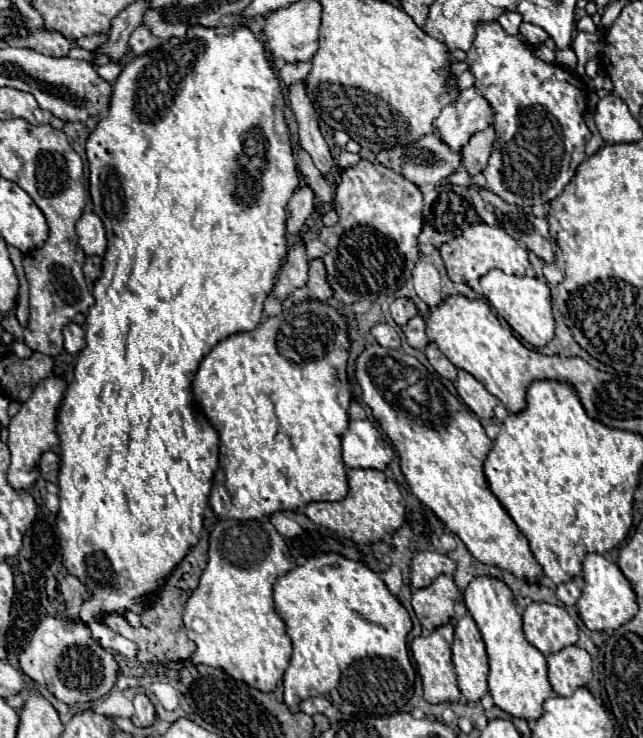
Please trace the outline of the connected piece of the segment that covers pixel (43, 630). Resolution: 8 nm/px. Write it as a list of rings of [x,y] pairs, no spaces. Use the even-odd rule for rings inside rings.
[[[44,617],[40,621],[28,647],[20,653],[18,663],[34,683],[44,685],[56,699],[68,705],[104,697],[118,675],[116,659],[92,639],[86,623],[76,621],[68,625],[56,617]]]

